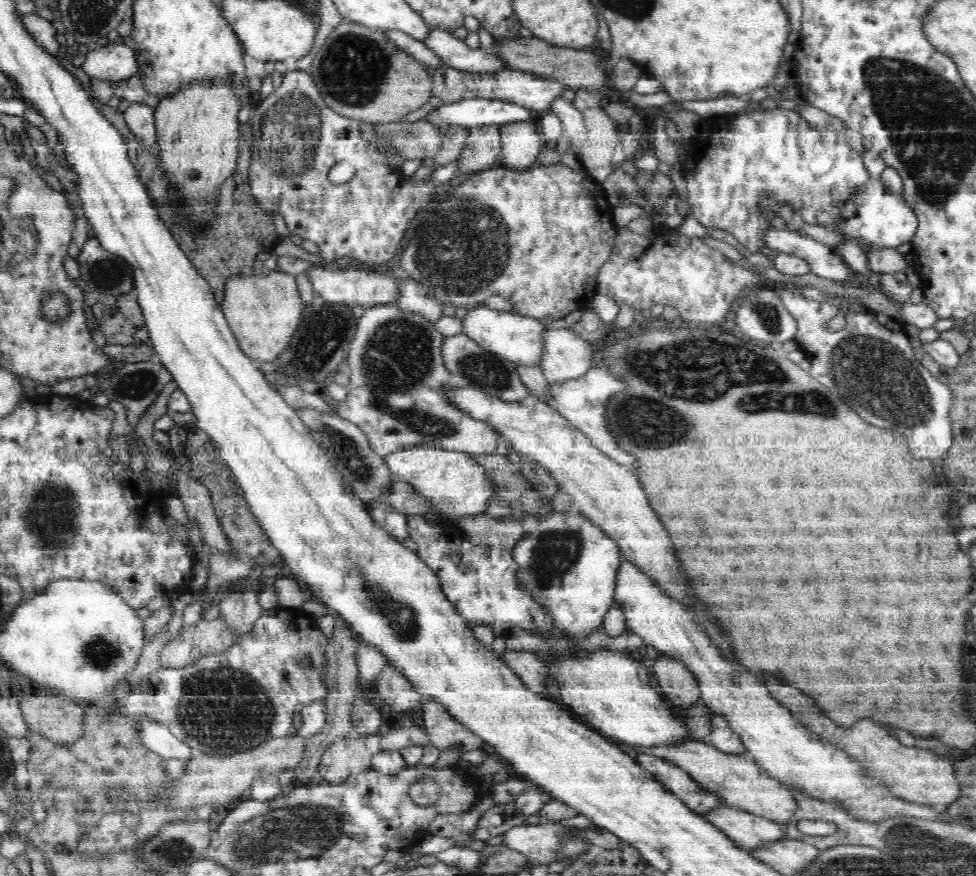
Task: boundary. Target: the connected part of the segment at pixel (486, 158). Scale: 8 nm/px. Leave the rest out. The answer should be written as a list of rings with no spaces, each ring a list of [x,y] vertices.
[[[500,126],[472,128],[465,146],[456,158],[459,174],[477,173],[498,166],[501,152]]]

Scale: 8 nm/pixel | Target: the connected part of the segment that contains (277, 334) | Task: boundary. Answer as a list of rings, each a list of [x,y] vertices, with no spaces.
[[[275,270],[231,275],[224,285],[223,300],[219,306],[241,351],[255,362],[272,362],[286,352],[304,310],[295,278]]]

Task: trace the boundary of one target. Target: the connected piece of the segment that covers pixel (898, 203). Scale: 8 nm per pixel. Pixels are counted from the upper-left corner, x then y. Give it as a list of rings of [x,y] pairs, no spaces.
[[[870,178],[848,201],[844,210],[844,222],[838,232],[843,232],[846,239],[857,243],[858,238],[867,240],[869,248],[875,244],[877,248],[898,248],[909,242],[917,231],[918,221],[916,212],[900,194],[890,192],[879,178]]]

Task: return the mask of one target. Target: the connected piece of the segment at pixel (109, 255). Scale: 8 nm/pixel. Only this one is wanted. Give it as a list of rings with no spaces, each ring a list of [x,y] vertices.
[[[97,235],[89,236],[76,262],[80,278],[89,288],[113,294],[129,293],[134,288],[134,269],[122,256],[102,247]]]

